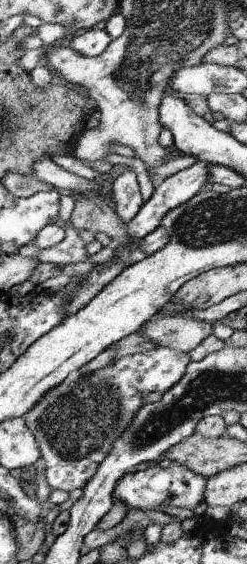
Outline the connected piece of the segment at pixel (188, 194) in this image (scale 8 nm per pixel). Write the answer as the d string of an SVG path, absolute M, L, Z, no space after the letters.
M197 160L187 169L177 171L164 179L160 185L156 185L150 198L126 224L130 241L141 241L142 237L160 226L160 219L166 215L166 211L185 203L199 190L206 188L204 180L208 165L210 163Z

